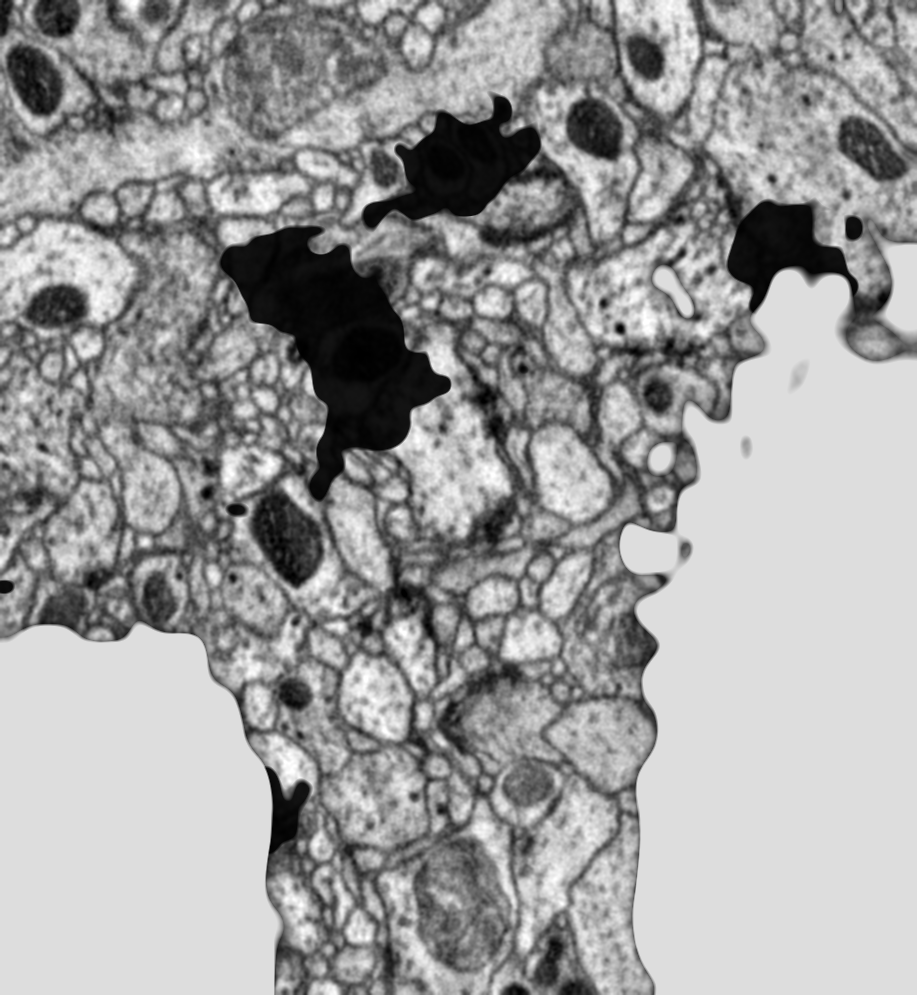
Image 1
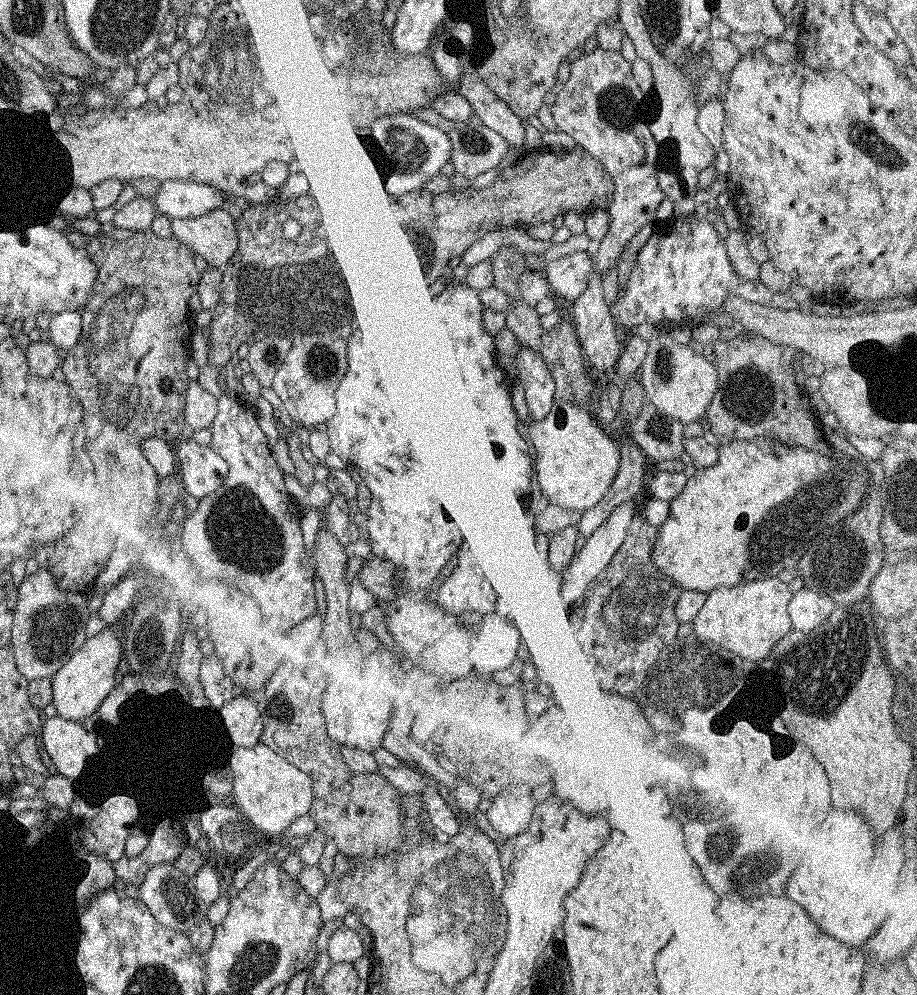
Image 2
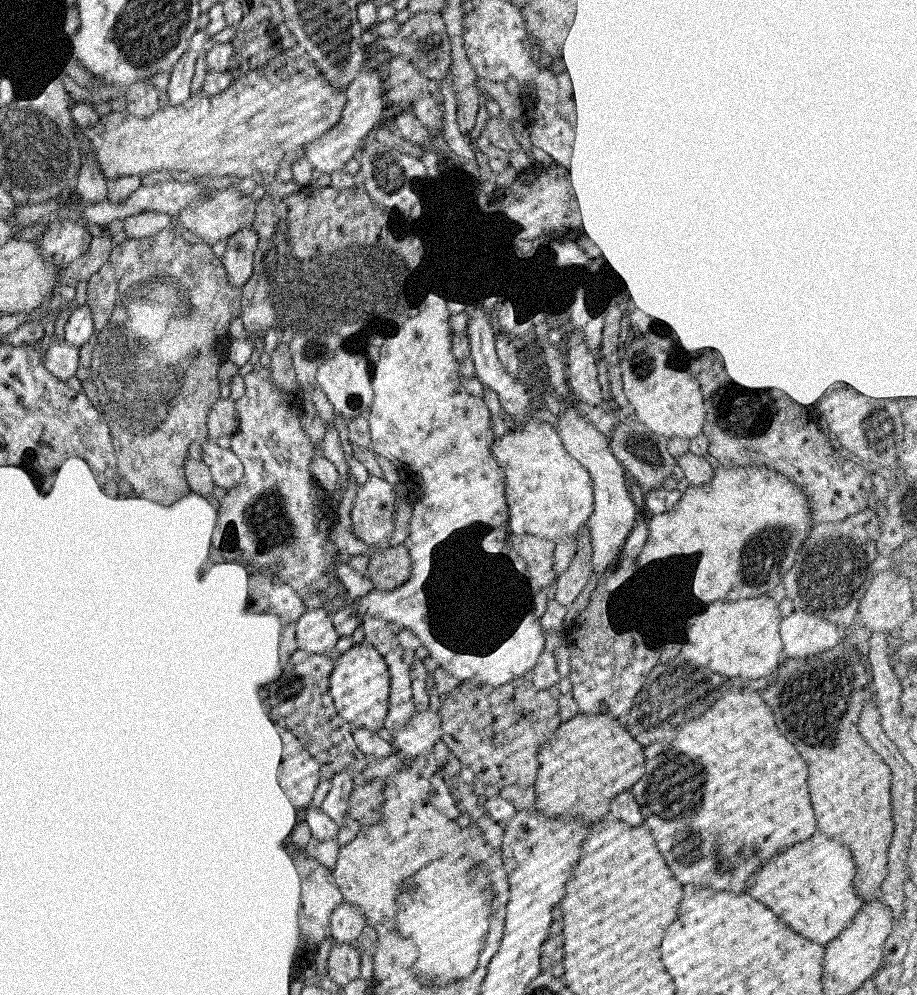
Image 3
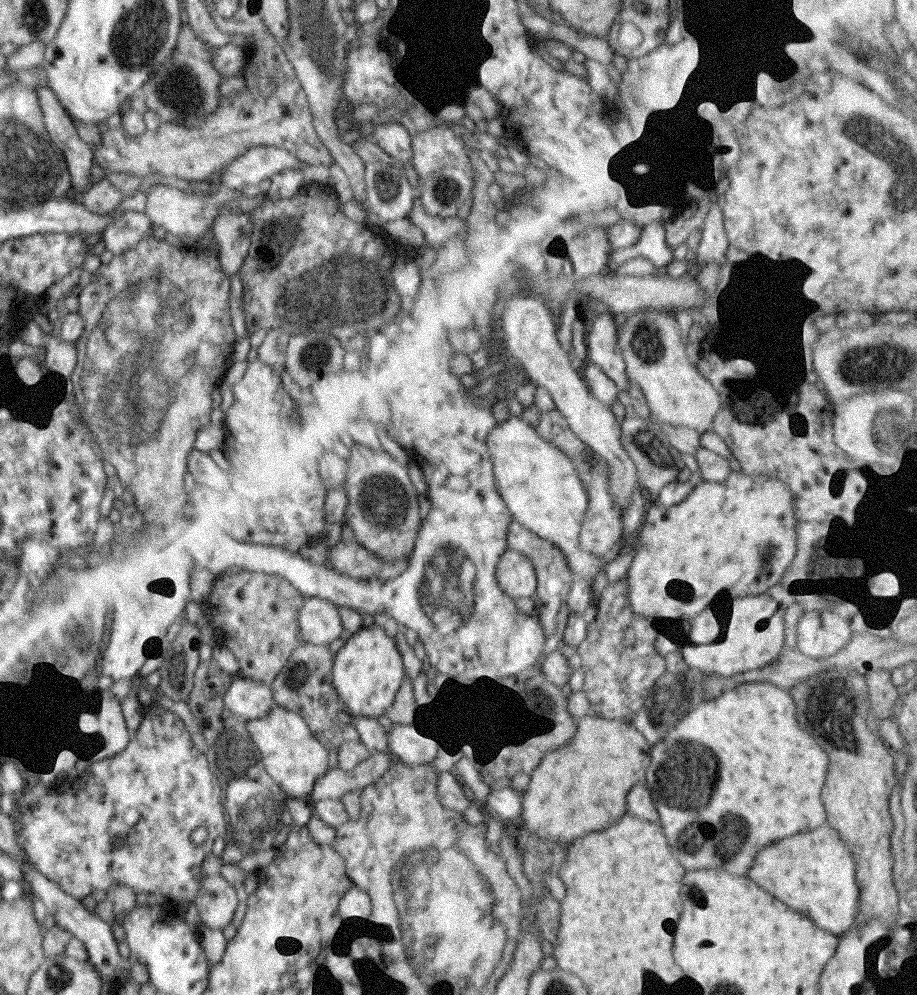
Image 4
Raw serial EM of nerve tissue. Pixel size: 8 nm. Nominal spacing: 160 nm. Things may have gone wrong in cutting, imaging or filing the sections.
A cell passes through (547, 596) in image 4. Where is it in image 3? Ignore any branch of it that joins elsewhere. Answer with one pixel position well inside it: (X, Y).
(537, 553)

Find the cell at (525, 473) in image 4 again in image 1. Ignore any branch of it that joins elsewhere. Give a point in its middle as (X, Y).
(568, 481)

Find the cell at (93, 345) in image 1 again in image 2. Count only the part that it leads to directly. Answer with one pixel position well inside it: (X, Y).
(64, 332)

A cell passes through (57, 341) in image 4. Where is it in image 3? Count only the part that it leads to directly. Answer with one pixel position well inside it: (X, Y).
(61, 359)

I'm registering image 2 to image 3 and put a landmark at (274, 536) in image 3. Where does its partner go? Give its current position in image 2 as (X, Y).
(240, 541)

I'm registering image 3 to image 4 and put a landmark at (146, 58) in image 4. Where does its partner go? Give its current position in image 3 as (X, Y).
(156, 50)

